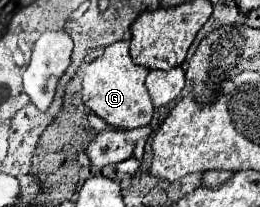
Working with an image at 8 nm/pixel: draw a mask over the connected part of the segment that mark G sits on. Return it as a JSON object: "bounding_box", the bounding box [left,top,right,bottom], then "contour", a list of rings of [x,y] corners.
{"bounding_box":[83,41,153,129],"contour":[[[117,41],[105,47],[103,55],[93,59],[85,67],[83,75],[83,103],[99,115],[107,125],[117,129],[145,127],[153,115],[153,103],[145,89],[145,77],[149,69],[139,67],[129,57],[129,41]]]}

